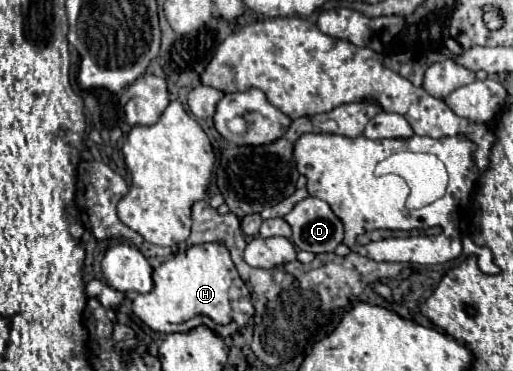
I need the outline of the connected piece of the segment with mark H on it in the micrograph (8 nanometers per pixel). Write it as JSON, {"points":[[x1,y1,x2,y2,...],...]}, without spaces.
{"points":[[207,242,187,248,165,260,153,272,153,290,133,300,133,314,151,330,165,334,169,324,181,324,197,316,207,316,217,326,229,326,229,332,241,332,253,318,251,294,239,278,225,244]]}

